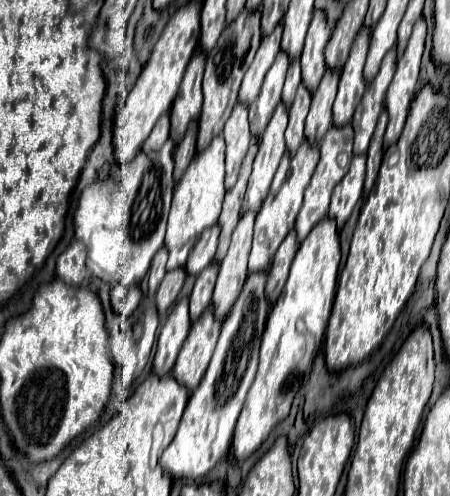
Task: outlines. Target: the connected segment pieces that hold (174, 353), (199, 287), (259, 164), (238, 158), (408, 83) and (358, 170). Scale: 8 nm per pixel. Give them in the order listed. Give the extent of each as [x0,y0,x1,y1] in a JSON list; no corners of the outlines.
[[154,299,190,375],[190,263,218,321],[242,103,288,213],[224,103,250,189],[384,19,426,149],[328,155,366,229]]

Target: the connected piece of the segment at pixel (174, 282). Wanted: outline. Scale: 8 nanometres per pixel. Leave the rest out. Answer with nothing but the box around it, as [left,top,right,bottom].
[156,269,186,313]

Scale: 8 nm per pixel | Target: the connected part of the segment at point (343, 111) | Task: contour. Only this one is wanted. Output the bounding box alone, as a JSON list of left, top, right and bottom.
[334,27,370,127]

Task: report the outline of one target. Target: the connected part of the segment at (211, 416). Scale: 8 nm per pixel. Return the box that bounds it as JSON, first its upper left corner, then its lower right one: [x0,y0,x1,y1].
[160,273,268,479]

